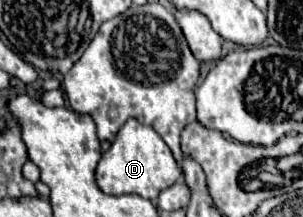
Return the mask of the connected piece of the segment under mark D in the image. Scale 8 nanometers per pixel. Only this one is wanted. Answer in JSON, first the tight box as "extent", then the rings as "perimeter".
{"extent":[97,119,181,201],"perimeter":[[[129,119],[125,127],[121,127],[111,149],[103,153],[97,165],[97,185],[107,195],[137,193],[149,201],[155,201],[157,195],[163,189],[171,187],[175,181],[179,181],[179,177],[181,169],[165,141],[151,127],[137,123],[137,119]]]}

